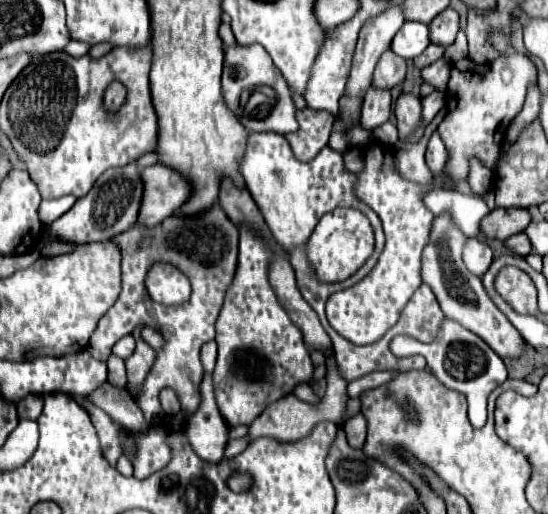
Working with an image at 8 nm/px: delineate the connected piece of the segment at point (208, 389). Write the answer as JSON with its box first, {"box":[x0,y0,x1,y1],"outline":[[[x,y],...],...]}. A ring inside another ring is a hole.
{"box":[183,375,229,463],"outline":[[[205,375],[201,381],[201,405],[195,415],[187,419],[183,433],[189,439],[191,449],[203,461],[217,463],[221,461],[227,443],[227,431],[229,427],[215,405],[211,375]]]}

